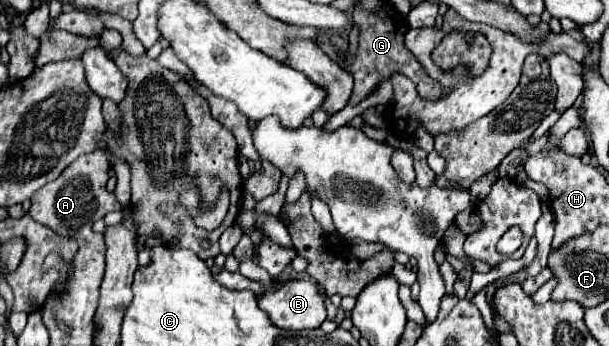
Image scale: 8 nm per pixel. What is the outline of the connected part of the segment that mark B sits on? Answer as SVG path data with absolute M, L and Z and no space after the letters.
M289 280L277 292L275 290L265 292L259 298L259 308L267 312L267 316L277 328L285 328L285 330L313 330L319 328L327 318L325 298L313 280Z

